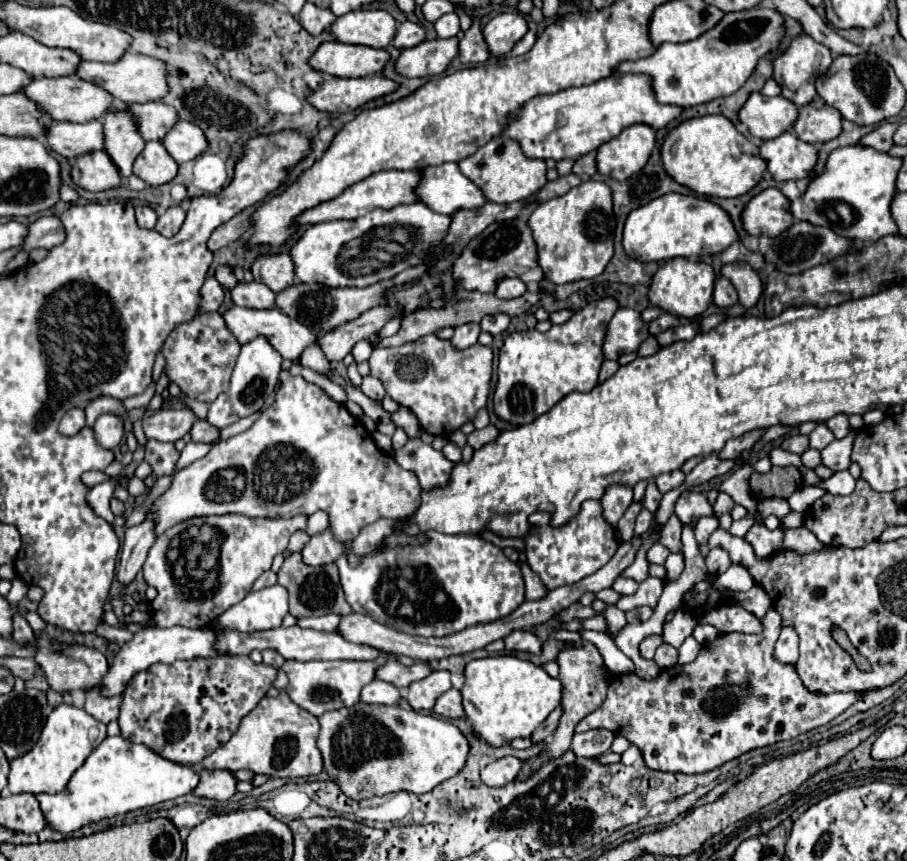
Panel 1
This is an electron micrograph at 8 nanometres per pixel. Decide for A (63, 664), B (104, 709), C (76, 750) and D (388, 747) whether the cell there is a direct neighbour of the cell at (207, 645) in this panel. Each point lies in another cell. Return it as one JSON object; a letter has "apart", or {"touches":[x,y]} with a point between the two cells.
{"A":{"touches":[104,674]},"B":{"touches":[106,695]},"C":"apart","D":"apart"}

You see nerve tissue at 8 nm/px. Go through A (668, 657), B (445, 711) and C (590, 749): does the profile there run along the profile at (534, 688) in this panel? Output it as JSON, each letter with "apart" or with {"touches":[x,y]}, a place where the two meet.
{"A":"apart","B":{"touches":[461,703]},"C":"apart"}

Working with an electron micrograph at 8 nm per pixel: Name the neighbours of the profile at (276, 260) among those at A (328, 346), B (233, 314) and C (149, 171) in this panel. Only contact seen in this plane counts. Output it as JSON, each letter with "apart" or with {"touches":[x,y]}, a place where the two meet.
{"A":"apart","B":"apart","C":"apart"}

